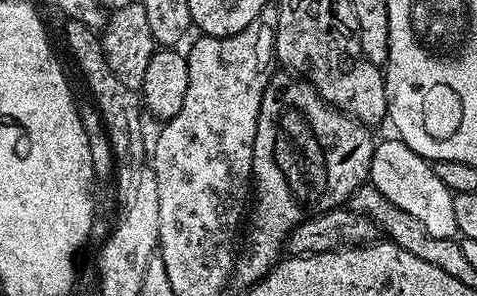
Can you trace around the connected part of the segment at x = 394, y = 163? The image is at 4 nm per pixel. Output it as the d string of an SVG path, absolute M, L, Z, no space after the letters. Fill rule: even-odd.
M391 136L388 142L380 141L373 152L371 161L370 185L385 196L385 200L397 204L397 208L409 212L425 229L438 238L455 238L459 234L456 213L454 211L455 195L445 184L441 184L434 165L422 158L413 148L409 148L398 137Z

